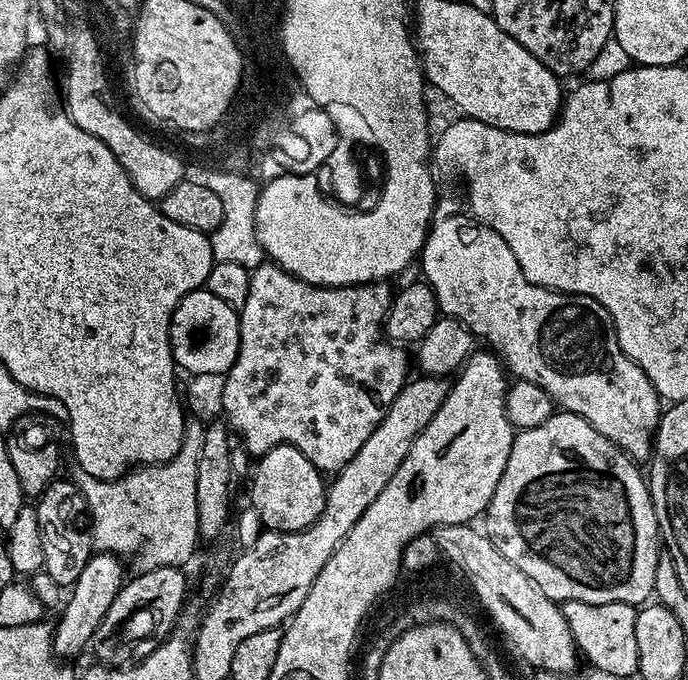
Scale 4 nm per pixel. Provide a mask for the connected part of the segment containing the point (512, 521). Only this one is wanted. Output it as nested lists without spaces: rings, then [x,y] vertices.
[[[557,411],[542,426],[525,428],[513,435],[506,470],[494,490],[494,498],[486,509],[486,517],[488,516],[486,534],[494,542],[494,546],[498,546],[498,550],[502,550],[502,554],[506,554],[506,558],[510,558],[510,562],[514,562],[514,566],[518,566],[518,570],[522,570],[522,574],[526,574],[526,578],[534,581],[542,590],[542,594],[546,594],[551,600],[557,602],[573,600],[587,604],[622,602],[633,606],[643,605],[654,592],[654,574],[658,570],[658,562],[662,555],[662,541],[645,473],[641,469],[639,472],[636,468],[639,468],[637,461],[609,442],[602,434],[598,434],[598,430],[590,426],[590,422],[586,422],[581,416],[575,416],[573,412]]]

